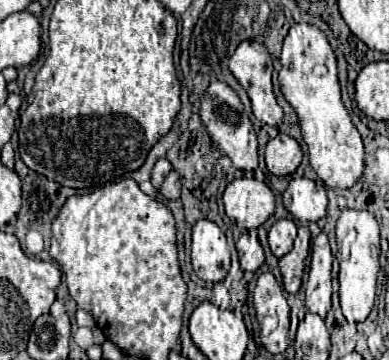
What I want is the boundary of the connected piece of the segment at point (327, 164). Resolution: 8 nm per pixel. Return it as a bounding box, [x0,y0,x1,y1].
[279,22,367,190]

